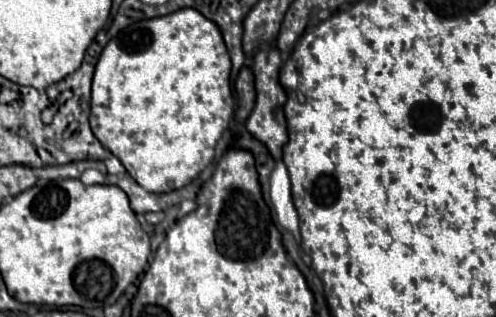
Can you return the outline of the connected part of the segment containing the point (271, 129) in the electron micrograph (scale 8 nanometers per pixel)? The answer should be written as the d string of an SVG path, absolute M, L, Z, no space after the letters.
M271 47L267 51L259 51L255 55L253 73L255 73L257 97L255 97L253 111L245 121L247 131L269 149L269 153L275 161L281 159L281 149L287 143L287 121L285 121L285 115L283 115L283 105L285 105L287 97L285 97L283 87L279 85L279 67L281 67L281 57L279 57L279 51L275 47Z

